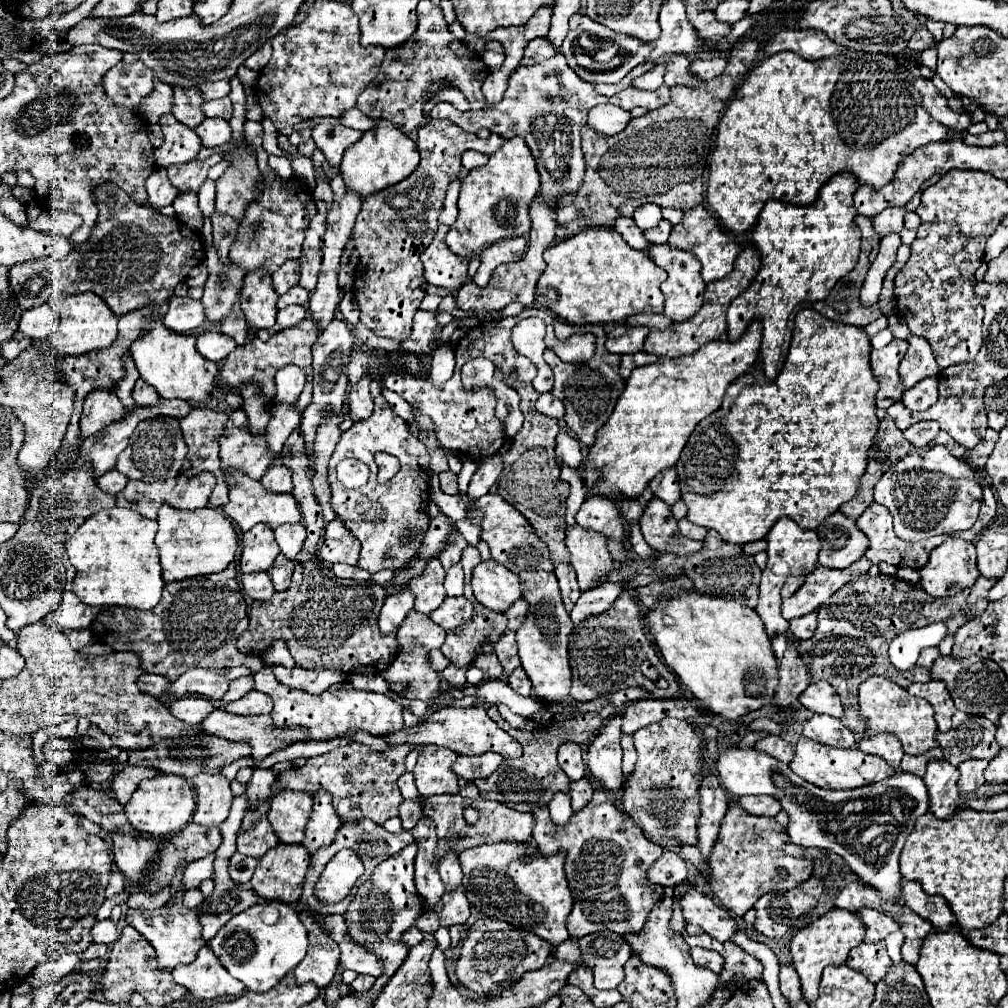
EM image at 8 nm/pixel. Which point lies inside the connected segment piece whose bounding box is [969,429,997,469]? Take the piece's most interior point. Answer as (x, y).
(978, 455)

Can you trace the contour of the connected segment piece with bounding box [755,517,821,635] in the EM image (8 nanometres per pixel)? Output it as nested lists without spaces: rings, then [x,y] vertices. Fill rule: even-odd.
[[[781,517],[773,525],[773,529],[767,533],[769,561],[767,561],[767,567],[763,569],[763,577],[761,577],[761,585],[759,585],[759,605],[755,607],[755,611],[763,619],[765,629],[767,629],[769,635],[777,635],[777,633],[787,631],[787,621],[781,615],[781,587],[783,587],[785,579],[787,577],[809,575],[815,569],[819,549],[821,549],[821,541],[819,541],[817,533],[799,527],[789,517]]]

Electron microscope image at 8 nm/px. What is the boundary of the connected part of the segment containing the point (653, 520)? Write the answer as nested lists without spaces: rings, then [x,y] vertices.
[[[661,499],[649,501],[643,517],[639,519],[639,527],[645,541],[659,553],[675,553],[677,557],[683,557],[703,549],[703,541],[681,535],[671,507],[665,505]]]

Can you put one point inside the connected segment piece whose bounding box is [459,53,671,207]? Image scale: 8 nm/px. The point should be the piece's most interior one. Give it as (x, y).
(547, 104)

